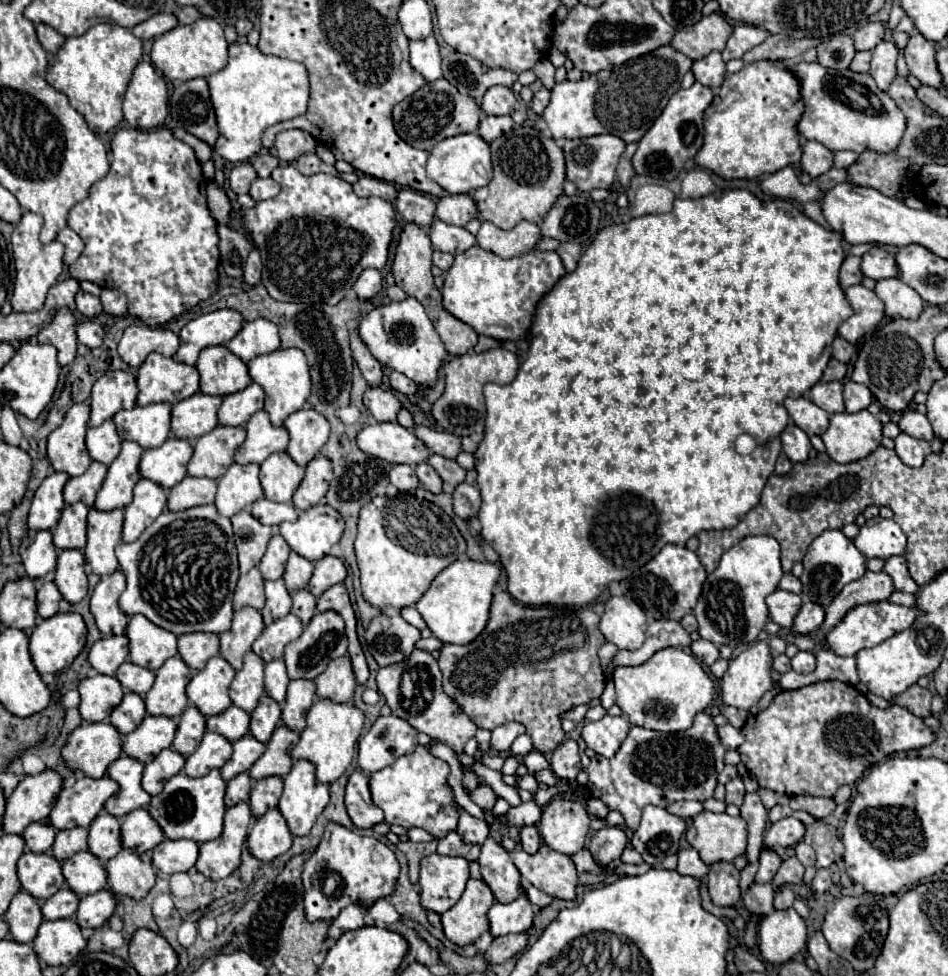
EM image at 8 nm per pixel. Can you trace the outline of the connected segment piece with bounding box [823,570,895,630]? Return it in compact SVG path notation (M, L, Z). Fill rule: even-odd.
M867 570L863 578L849 582L829 604L825 612L825 622L823 630L835 628L843 616L859 606L859 604L871 604L871 602L881 602L887 600L893 594L893 580L885 572L871 572Z

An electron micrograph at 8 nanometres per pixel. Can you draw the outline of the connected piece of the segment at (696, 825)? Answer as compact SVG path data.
M701 812L699 816L693 818L693 826L687 830L687 842L699 852L705 864L733 860L735 856L741 856L747 848L747 822L741 816L729 816L725 812L723 814Z

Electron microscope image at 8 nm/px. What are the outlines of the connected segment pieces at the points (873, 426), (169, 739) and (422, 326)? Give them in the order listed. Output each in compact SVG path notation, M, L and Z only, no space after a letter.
M867 410L855 414L833 414L829 428L821 436L827 454L839 464L849 464L867 458L881 444L881 422Z
M145 716L145 720L123 738L123 752L147 764L173 744L175 732L177 722L169 716Z
M405 298L403 302L391 302L371 310L359 320L359 334L363 342L369 346L371 354L383 366L389 366L405 374L419 386L433 388L437 384L439 368L447 358L447 350L419 300Z

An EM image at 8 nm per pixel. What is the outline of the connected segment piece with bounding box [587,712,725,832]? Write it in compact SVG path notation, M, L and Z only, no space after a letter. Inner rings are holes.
M699 712L689 730L681 734L665 734L639 726L631 726L629 736L617 750L613 758L593 756L587 766L589 774L589 794L599 798L623 814L629 830L639 828L641 810L647 804L663 806L677 800L699 800L705 802L713 796L717 786L717 776L725 766L725 748L717 736L717 726L713 718L705 712Z

